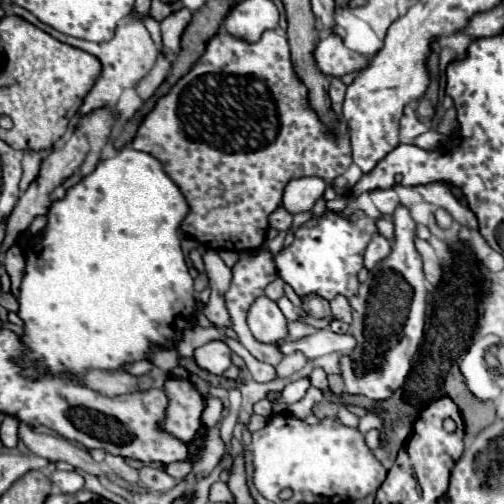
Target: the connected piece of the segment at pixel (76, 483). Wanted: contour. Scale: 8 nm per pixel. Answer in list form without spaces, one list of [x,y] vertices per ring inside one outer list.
[[[55,470],[51,474],[51,482],[57,486],[57,490],[61,490],[65,494],[75,494],[83,488],[83,478],[75,470],[71,470],[71,472]]]

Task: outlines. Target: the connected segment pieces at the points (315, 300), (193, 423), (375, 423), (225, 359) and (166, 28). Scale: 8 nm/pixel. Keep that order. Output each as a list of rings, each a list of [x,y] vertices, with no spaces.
[[[305,296],[303,298],[303,310],[307,310],[307,314],[315,316],[315,318],[323,318],[329,316],[329,302],[327,300],[319,300],[319,296]]]
[[[169,378],[165,388],[169,396],[169,408],[163,420],[163,430],[179,436],[179,440],[189,444],[201,428],[199,416],[203,412],[203,396],[189,380]]]
[[[370,412],[365,416],[359,418],[357,430],[366,434],[371,429],[381,429],[383,427],[383,420],[374,412]]]
[[[213,340],[197,348],[193,358],[201,368],[209,370],[211,374],[223,374],[231,366],[231,348],[221,340]]]
[[[187,8],[167,16],[161,22],[161,36],[163,36],[163,54],[177,54],[181,48],[181,34],[185,30],[185,26],[191,20],[191,12]]]

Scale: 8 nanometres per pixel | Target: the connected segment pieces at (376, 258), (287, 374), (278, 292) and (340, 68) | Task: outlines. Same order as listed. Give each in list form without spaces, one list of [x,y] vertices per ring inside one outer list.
[[[375,234],[365,252],[365,268],[367,270],[375,268],[375,264],[379,264],[383,258],[389,256],[389,252],[391,252],[391,244],[381,234]]]
[[[293,352],[289,356],[285,356],[279,366],[277,366],[277,376],[279,378],[291,378],[295,372],[299,372],[305,364],[307,364],[307,356],[303,352]]]
[[[276,268],[276,282],[270,283],[265,289],[265,295],[271,300],[277,302],[284,295],[284,282],[277,274]]]
[[[329,34],[323,38],[315,50],[317,66],[327,76],[345,76],[351,72],[361,72],[369,66],[369,58],[349,50],[337,34]]]

